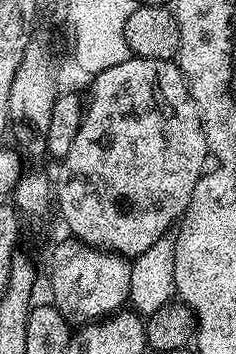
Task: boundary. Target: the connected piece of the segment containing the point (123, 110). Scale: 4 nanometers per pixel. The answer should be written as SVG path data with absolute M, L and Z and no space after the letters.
M132 57L125 61L122 61L119 65L113 65L112 68L105 69L103 72L96 74L94 78L90 81L91 83L91 96L88 99L85 99L85 110L83 113L83 120L81 121L81 125L77 129L77 137L73 140L73 145L69 148L69 153L65 153L65 157L58 164L59 167L59 183L57 179L57 186L53 191L53 199L57 204L57 211L59 207L59 211L63 214L63 223L68 227L70 234L74 236L74 238L78 239L81 243L90 243L92 247L101 247L104 249L110 249L112 251L116 251L118 255L122 255L124 257L134 257L140 255L141 253L145 253L146 251L153 246L159 239L164 238L168 234L167 231L176 226L182 220L183 214L187 212L187 206L189 205L189 201L193 197L193 189L197 189L197 181L199 178L204 175L205 168L209 163L209 148L207 146L207 135L203 132L203 128L199 122L199 107L195 104L195 98L191 96L191 90L187 87L187 79L183 76L183 70L179 68L178 62L169 60L169 59L140 59L138 57Z

